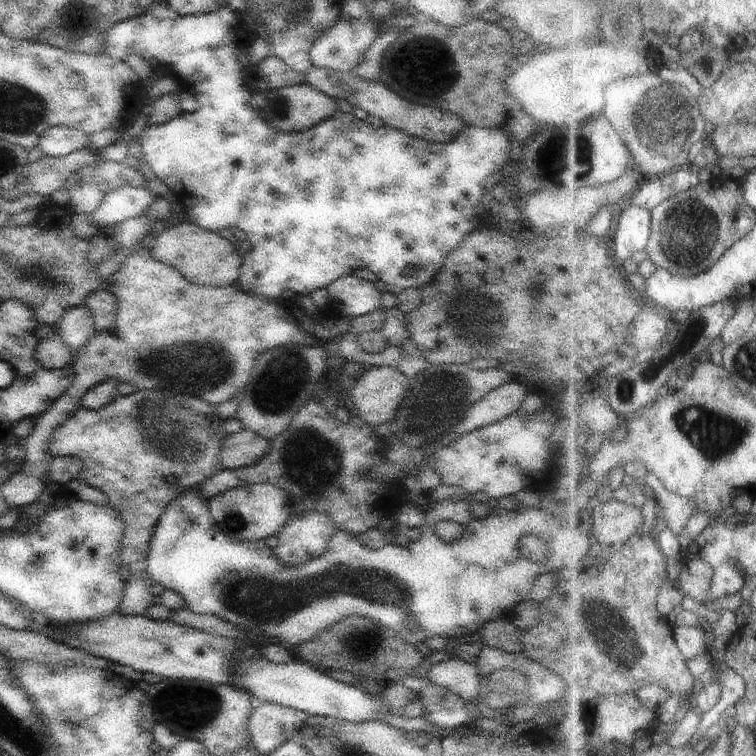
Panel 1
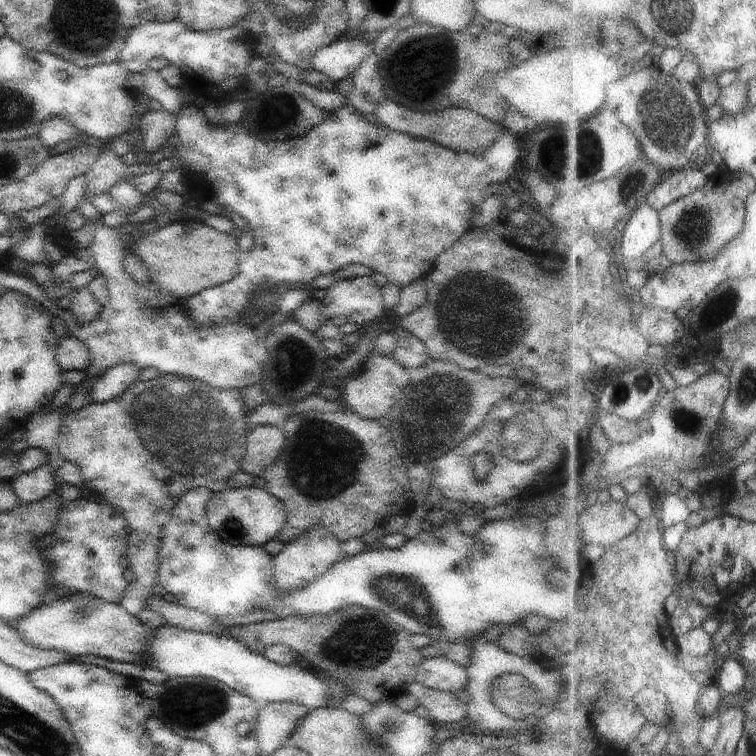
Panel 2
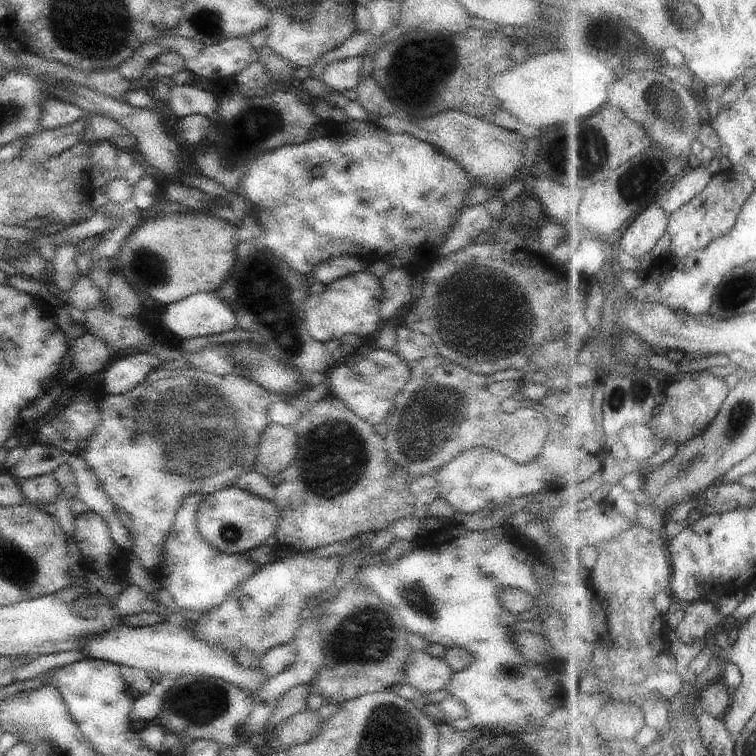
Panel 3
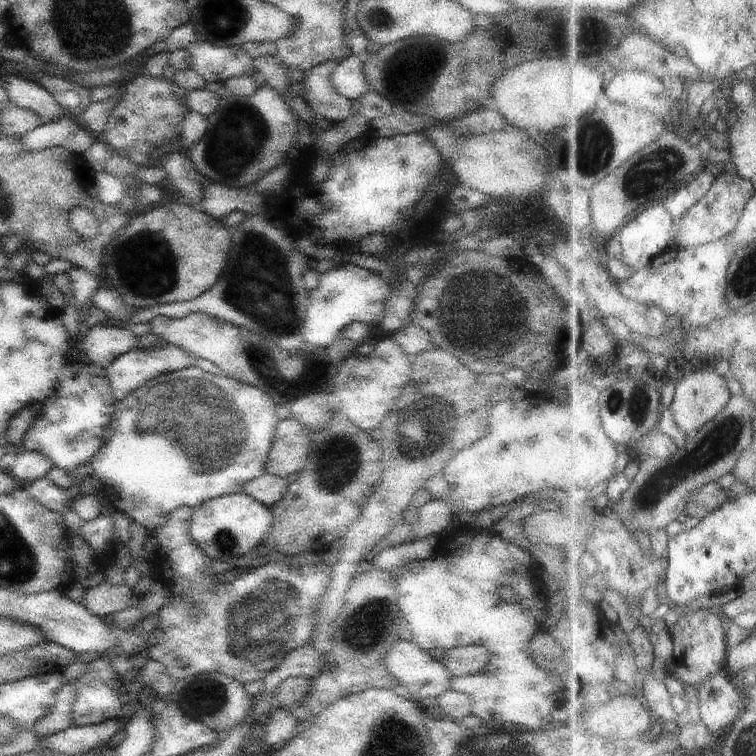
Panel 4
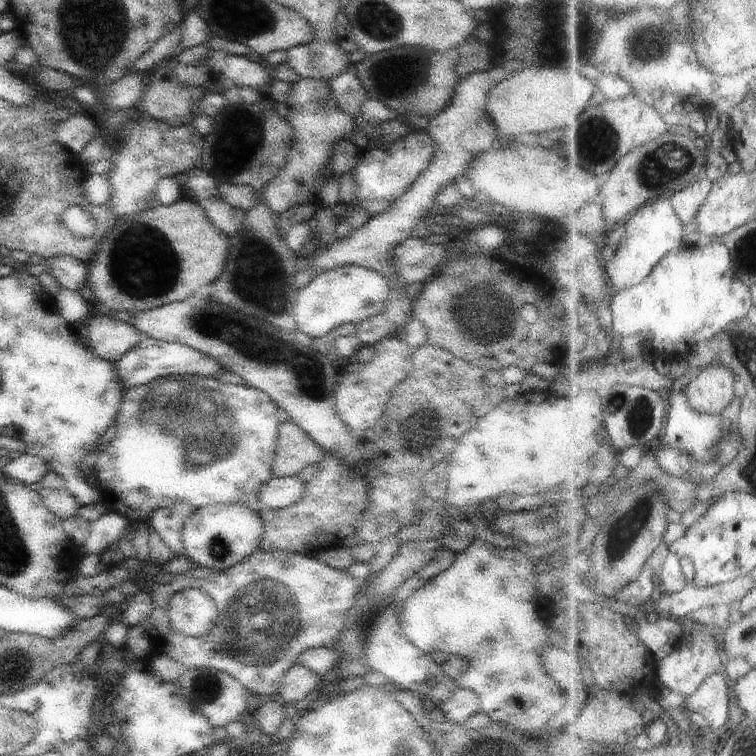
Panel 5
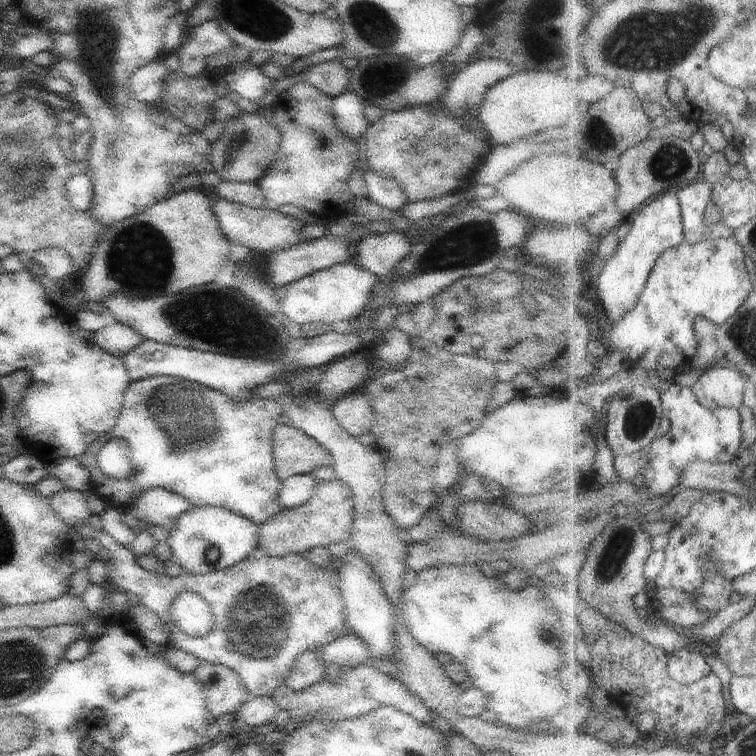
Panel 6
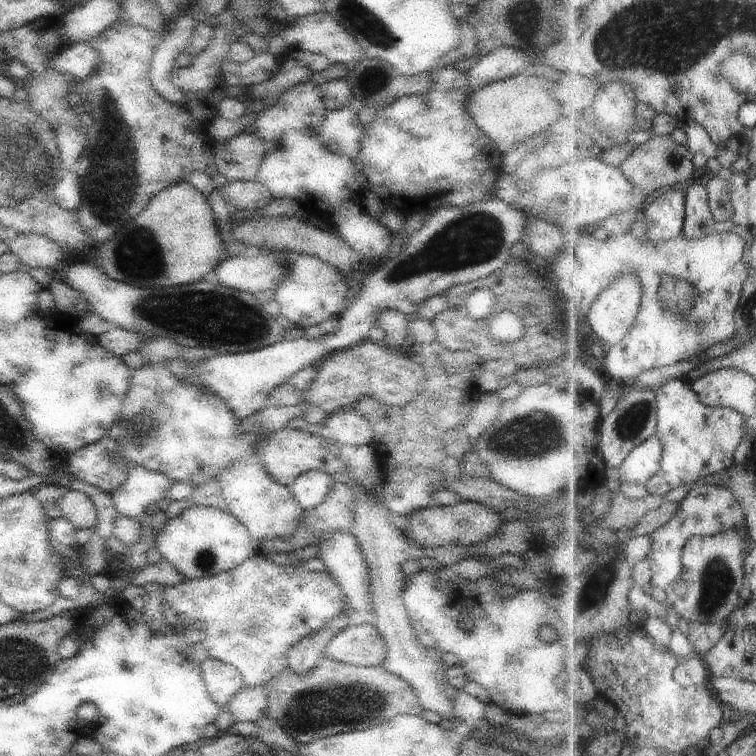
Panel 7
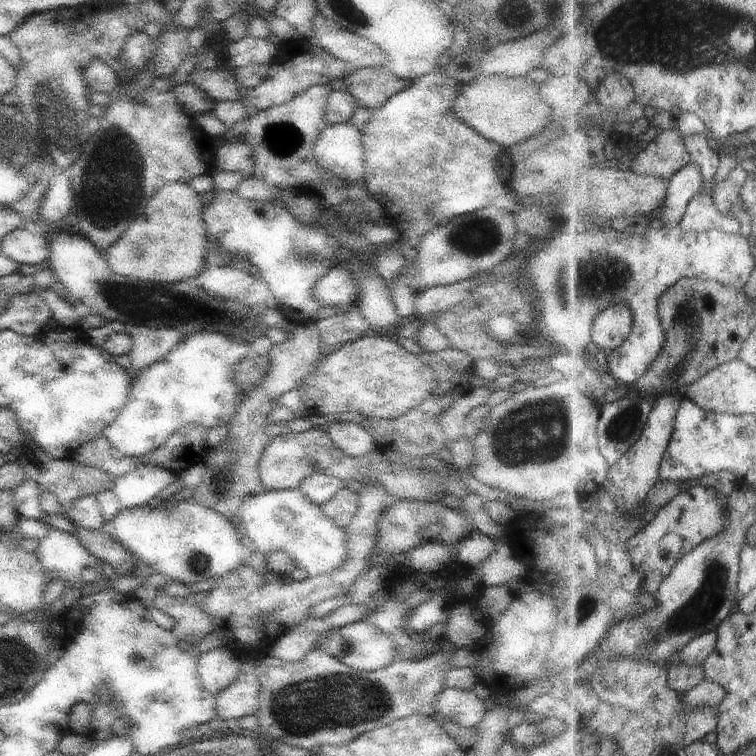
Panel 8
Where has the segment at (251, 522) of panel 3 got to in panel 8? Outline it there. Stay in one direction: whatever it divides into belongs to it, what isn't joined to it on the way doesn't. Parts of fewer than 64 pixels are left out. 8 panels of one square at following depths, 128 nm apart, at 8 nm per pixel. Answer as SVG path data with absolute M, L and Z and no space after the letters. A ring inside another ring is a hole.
M168 492L159 500L121 509L112 518L112 535L145 562L150 572L183 584L231 572L246 562L237 531L219 512L193 502L186 493Z

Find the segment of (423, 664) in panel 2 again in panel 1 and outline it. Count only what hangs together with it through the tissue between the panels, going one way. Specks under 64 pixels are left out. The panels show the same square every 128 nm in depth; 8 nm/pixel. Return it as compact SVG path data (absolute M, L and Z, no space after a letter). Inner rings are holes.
M455 656L431 664L427 669L425 678L431 684L442 686L449 692L454 692L461 700L464 700L465 704L473 703L477 698L479 671L476 665L461 662Z

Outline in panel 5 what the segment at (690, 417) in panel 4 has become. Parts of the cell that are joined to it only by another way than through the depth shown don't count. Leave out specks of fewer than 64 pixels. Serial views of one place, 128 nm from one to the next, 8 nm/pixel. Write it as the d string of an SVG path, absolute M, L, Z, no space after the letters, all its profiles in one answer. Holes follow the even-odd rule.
M709 365L695 371L693 378L683 388L683 394L685 394L685 398L693 410L697 410L701 414L721 414L735 399L733 382L736 378L736 374L726 365Z

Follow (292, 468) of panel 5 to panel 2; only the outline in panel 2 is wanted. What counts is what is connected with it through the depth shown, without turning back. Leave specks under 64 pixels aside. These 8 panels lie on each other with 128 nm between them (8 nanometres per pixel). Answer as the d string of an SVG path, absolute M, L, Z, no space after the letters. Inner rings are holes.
M257 424L245 434L245 446L241 457L241 470L253 477L257 477L277 462L281 450L285 432L283 428L270 424Z

